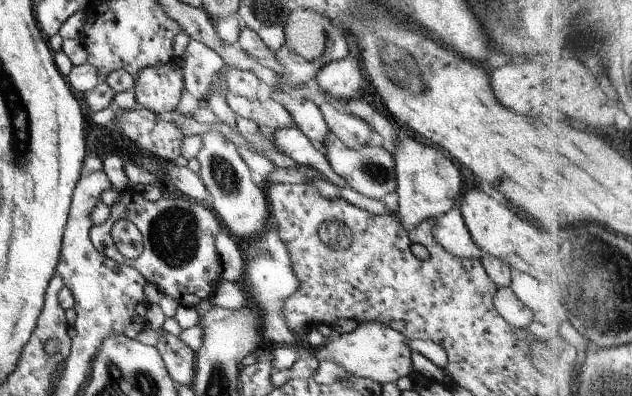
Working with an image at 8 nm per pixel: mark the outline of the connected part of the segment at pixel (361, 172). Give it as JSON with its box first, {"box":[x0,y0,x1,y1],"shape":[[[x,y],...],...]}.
{"box":[323,132,397,202],"shape":[[[329,132],[327,141],[323,143],[323,150],[323,155],[325,155],[325,159],[327,159],[333,173],[343,179],[353,191],[357,191],[357,193],[369,199],[381,202],[383,202],[385,195],[392,191],[395,192],[395,187],[397,187],[395,163],[392,155],[383,147],[361,145],[361,147],[349,149],[335,135]]]}

